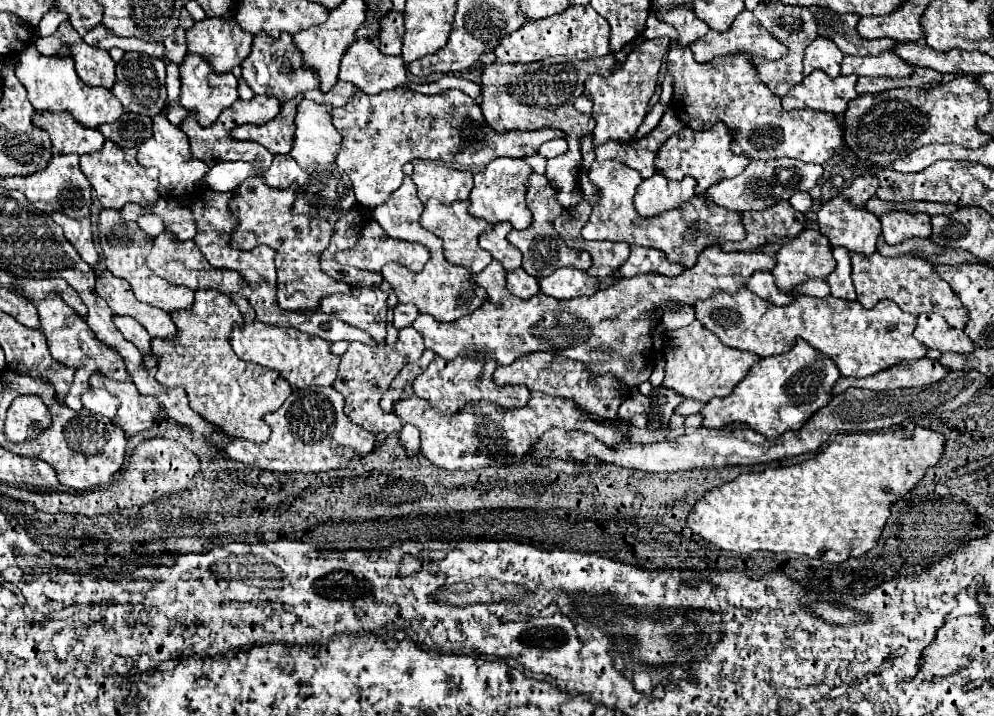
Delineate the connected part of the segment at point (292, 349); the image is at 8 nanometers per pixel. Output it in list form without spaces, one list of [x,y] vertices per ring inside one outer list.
[[[240,294],[232,296],[232,302],[238,306],[238,310],[244,316],[242,326],[234,326],[230,334],[230,344],[236,352],[236,356],[244,362],[254,362],[264,368],[280,372],[282,378],[290,382],[294,388],[306,388],[306,386],[332,386],[336,372],[338,372],[338,362],[340,358],[330,354],[330,342],[320,340],[318,336],[304,334],[296,328],[282,328],[282,326],[268,326],[256,320],[254,310],[246,298]]]

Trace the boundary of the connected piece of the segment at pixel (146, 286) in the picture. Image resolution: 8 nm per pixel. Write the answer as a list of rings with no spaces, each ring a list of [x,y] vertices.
[[[102,208],[100,212],[100,220],[98,220],[98,238],[100,238],[100,246],[104,252],[104,260],[106,260],[106,268],[118,276],[128,280],[128,284],[132,286],[134,296],[140,302],[152,304],[160,310],[184,310],[190,308],[194,302],[194,292],[186,286],[174,286],[168,280],[156,276],[148,266],[146,266],[146,256],[152,248],[152,238],[140,230],[140,226],[136,222],[124,222],[120,218],[120,210],[114,208]]]

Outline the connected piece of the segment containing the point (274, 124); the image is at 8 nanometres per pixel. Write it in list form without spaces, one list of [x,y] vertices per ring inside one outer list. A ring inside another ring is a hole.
[[[292,100],[292,108],[282,108],[280,114],[268,124],[238,126],[230,132],[234,140],[254,140],[266,146],[272,154],[288,154],[290,144],[294,142],[294,116],[298,100]]]

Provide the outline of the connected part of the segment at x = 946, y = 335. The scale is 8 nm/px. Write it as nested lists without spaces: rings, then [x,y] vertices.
[[[922,314],[918,316],[918,326],[914,336],[926,346],[940,352],[958,352],[968,354],[974,350],[972,340],[956,328],[950,328],[946,320],[938,314]]]

